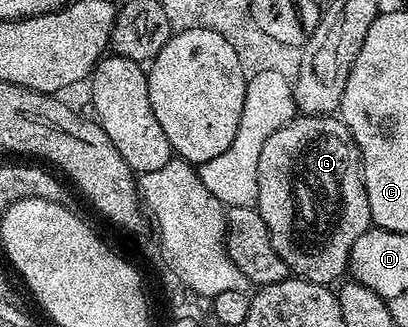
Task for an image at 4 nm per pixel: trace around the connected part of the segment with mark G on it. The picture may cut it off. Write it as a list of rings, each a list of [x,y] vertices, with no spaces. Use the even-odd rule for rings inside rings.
[[[328,114],[296,116],[284,124],[280,132],[272,132],[272,136],[268,136],[260,152],[256,209],[264,224],[268,224],[272,248],[276,248],[280,260],[284,260],[291,275],[312,284],[330,286],[347,273],[352,244],[356,244],[356,240],[360,240],[360,236],[371,229],[372,223],[362,179],[362,157],[356,140],[348,132],[341,117]]]

